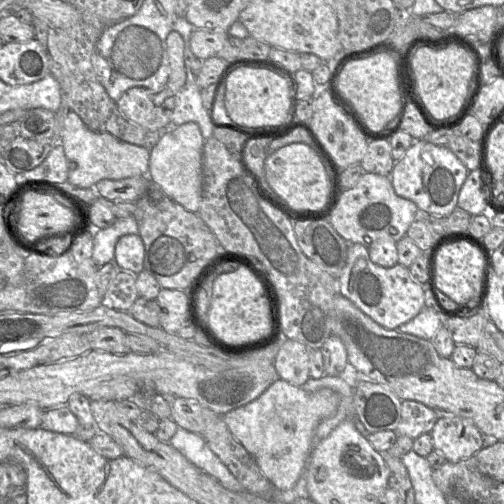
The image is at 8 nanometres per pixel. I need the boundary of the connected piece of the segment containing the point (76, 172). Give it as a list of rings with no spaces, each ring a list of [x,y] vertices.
[[[69,111],[64,119],[62,145],[68,163],[67,181],[77,187],[95,187],[104,179],[119,180],[148,175],[149,149],[124,142],[109,133],[91,130],[74,111]]]

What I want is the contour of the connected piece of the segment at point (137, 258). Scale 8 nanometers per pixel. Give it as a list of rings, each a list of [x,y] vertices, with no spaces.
[[[139,234],[123,235],[116,243],[114,261],[121,270],[139,274],[144,270],[144,242]]]

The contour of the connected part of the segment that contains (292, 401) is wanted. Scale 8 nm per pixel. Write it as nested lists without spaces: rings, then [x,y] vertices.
[[[277,378],[257,399],[222,417],[235,439],[255,459],[276,490],[292,489],[305,470],[319,423],[334,415],[340,396],[330,388],[307,392]]]

